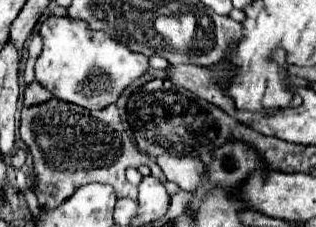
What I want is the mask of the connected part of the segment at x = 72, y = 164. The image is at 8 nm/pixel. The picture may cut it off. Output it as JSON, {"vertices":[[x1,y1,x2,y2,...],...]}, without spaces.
{"vertices":[[49,99,39,105,25,105,21,111,19,131,33,157,33,193,37,195,43,209,55,209,87,183,109,183,117,191,119,199,137,199,137,187,127,183,125,171,127,167,139,169,141,165,147,165,153,171,153,177,157,177,167,187,169,195,179,191,175,183,165,179,163,171,153,163,153,159,137,149,129,129,121,123,115,105,105,107,103,111,87,111,79,105,63,103,61,99]]}

